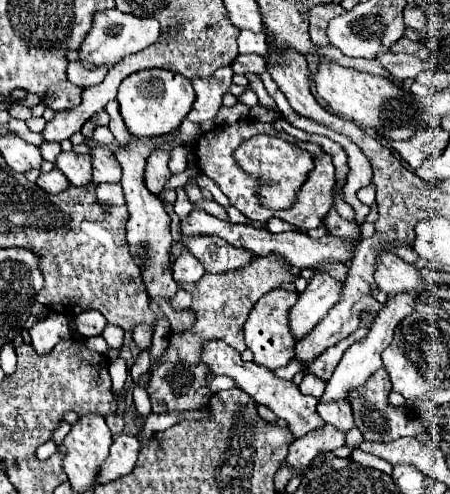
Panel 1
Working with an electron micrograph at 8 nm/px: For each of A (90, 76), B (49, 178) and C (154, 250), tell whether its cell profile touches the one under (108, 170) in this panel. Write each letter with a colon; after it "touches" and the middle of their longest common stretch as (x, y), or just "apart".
A: apart
B: apart
C: touches (120, 166)

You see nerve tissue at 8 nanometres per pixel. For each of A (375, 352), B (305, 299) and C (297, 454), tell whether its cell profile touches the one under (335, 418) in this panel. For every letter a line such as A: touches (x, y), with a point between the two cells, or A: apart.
A: touches (334, 401)
B: apart
C: touches (336, 428)

